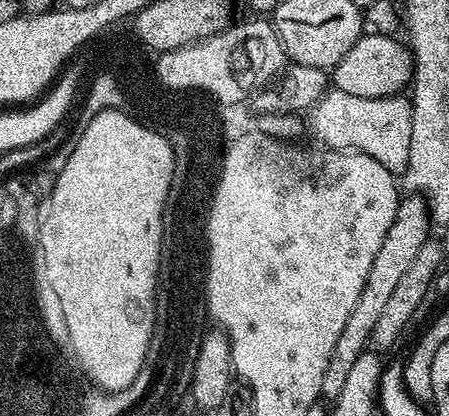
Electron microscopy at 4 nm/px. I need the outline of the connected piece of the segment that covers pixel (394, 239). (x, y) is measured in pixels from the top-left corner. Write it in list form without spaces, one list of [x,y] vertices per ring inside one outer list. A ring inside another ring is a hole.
[[[418,195],[404,196],[397,207],[393,223],[389,223],[389,231],[385,231],[381,251],[377,251],[377,256],[373,258],[373,267],[369,267],[365,287],[361,287],[361,295],[357,295],[357,303],[353,303],[353,311],[349,319],[345,319],[345,327],[341,335],[337,335],[337,343],[333,343],[329,363],[325,363],[325,375],[321,375],[319,388],[324,398],[334,399],[337,395],[341,395],[341,386],[345,384],[353,363],[357,363],[357,359],[371,345],[373,327],[377,327],[377,318],[385,308],[385,302],[397,287],[405,270],[412,265],[417,251],[421,251],[421,247],[432,236],[431,229],[433,230],[431,207],[427,204],[427,200]]]

